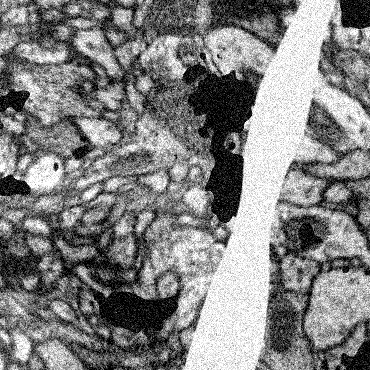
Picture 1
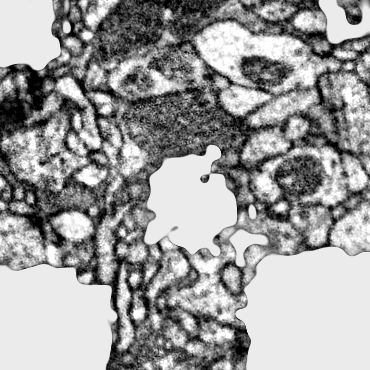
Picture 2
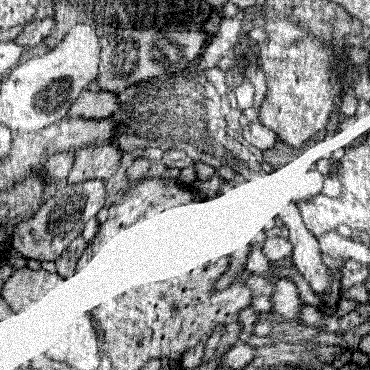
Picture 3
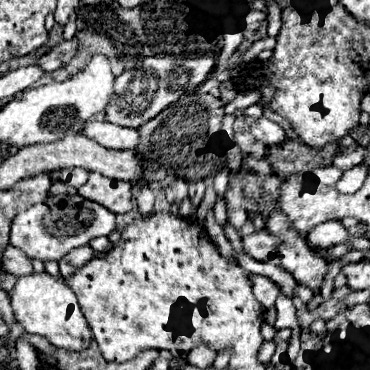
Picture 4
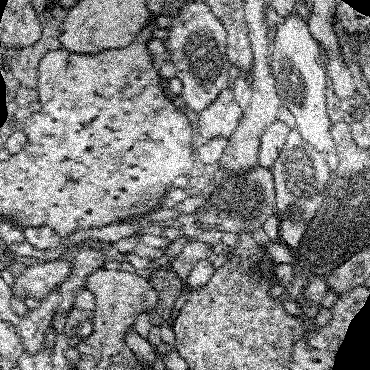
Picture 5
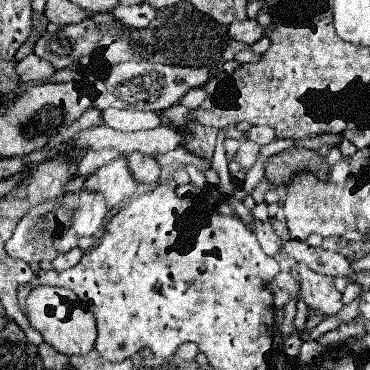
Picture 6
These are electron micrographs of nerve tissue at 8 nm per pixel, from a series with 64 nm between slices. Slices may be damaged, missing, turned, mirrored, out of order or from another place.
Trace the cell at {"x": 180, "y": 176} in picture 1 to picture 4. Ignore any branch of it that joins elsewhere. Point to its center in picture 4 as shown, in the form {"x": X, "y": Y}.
{"x": 177, "y": 192}

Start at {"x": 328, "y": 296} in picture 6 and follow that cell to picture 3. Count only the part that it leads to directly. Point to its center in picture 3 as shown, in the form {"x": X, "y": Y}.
{"x": 184, "y": 115}

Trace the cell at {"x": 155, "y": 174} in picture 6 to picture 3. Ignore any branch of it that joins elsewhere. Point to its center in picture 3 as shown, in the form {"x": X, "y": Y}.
{"x": 137, "y": 171}

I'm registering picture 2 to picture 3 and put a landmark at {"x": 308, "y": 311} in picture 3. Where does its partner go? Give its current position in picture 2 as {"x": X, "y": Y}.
{"x": 125, "y": 333}

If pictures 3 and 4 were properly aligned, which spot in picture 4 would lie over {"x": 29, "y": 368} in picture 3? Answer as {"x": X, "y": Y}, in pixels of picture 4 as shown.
{"x": 16, "y": 348}

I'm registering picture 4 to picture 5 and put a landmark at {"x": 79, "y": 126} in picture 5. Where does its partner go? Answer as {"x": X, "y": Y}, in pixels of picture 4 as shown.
{"x": 158, "y": 313}

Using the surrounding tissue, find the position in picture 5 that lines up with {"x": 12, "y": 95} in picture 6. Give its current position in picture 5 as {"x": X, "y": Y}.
{"x": 320, "y": 54}

